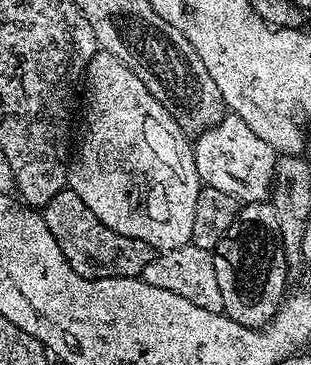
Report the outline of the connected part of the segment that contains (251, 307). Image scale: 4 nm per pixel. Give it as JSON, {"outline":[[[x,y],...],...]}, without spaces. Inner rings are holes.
{"outline":[[[269,202],[243,204],[233,226],[229,226],[225,238],[221,238],[221,242],[214,248],[213,255],[217,266],[218,285],[221,286],[224,298],[223,312],[233,318],[233,322],[241,322],[241,326],[266,329],[271,319],[279,313],[279,305],[283,303],[288,291],[286,288],[289,269],[285,246],[281,242],[281,222],[277,222],[277,210]]]}

